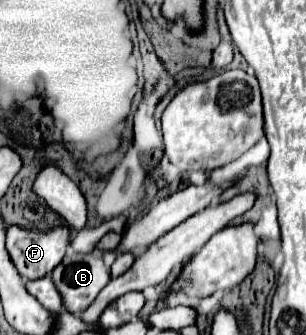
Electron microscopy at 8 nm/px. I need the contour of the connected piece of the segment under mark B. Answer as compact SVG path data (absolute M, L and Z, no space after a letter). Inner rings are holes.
M74 255L66 257L52 271L52 283L62 295L62 307L68 313L86 311L98 293L108 285L110 269L96 255Z

